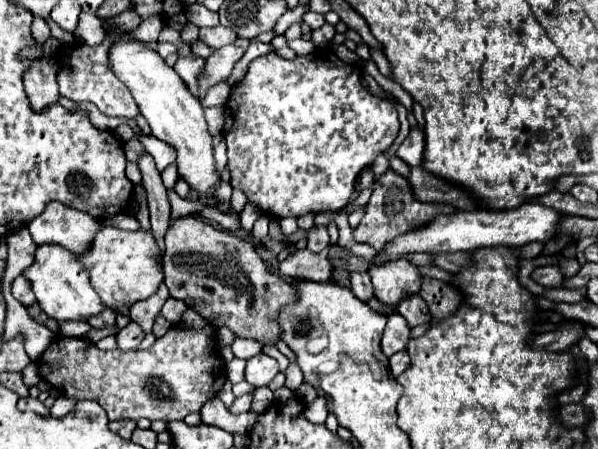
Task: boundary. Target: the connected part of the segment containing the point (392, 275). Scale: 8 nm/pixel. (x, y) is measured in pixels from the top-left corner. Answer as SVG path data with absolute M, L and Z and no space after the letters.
M397 259L385 265L373 265L369 269L373 281L375 299L385 305L399 305L399 301L417 295L421 289L421 275L409 261Z

